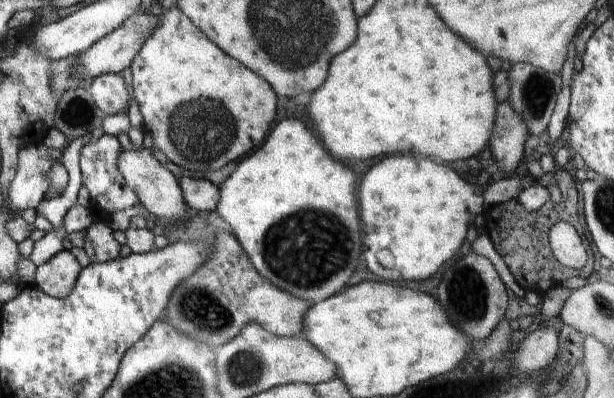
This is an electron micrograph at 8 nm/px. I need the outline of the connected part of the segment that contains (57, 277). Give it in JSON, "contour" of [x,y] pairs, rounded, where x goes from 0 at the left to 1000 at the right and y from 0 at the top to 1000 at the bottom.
{"contour":[[[104,626],[59,673],[59,719],[86,749],[107,749],[127,704],[132,668],[117,633]]]}

